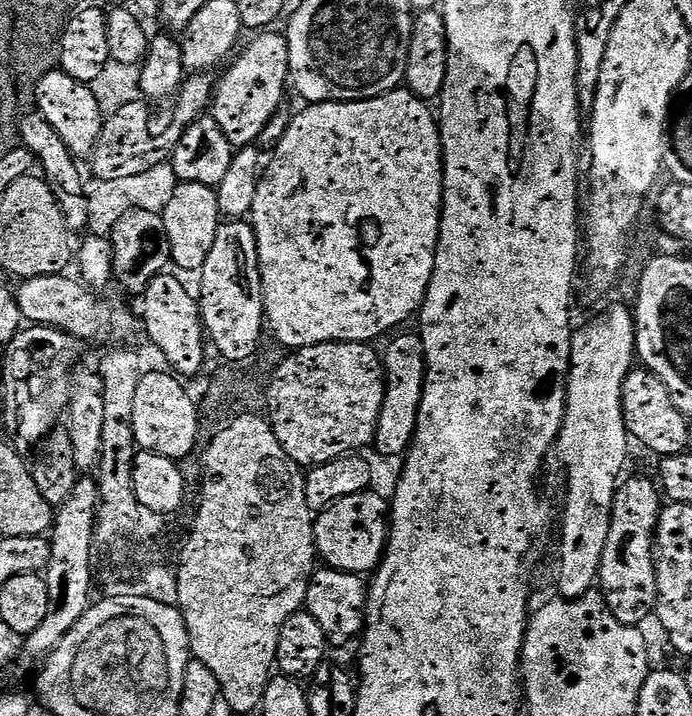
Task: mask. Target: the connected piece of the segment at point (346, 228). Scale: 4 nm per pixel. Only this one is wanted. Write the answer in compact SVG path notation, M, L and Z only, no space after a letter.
M400 88L384 92L381 96L324 100L321 104L309 103L304 106L289 122L288 129L281 134L268 169L265 167L259 177L250 209L250 223L256 234L256 259L260 269L258 284L259 287L264 287L263 319L266 321L267 331L272 331L282 343L289 344L289 349L302 348L306 344L325 344L328 340L352 340L359 337L356 336L359 332L372 332L375 328L400 324L424 302L428 279L432 276L436 240L440 236L440 210L444 203L440 130L433 109L431 112L429 105L419 96Z

